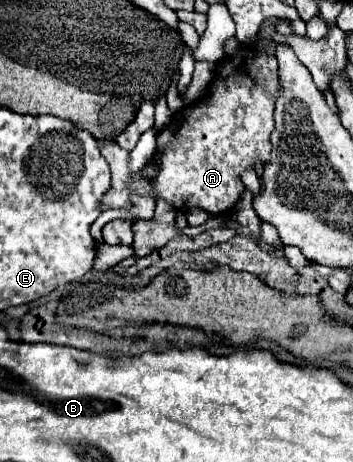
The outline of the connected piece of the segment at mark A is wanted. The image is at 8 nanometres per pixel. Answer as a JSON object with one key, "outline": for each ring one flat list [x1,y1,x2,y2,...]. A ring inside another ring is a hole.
{"outline":[[241,48,235,60,217,66,219,70,207,98,183,106,173,116,173,124,157,134,153,162,159,170,153,182,145,182,139,172,129,178,129,152,121,150,115,142,107,142,101,148,111,168,111,190,105,194,105,210,127,208,131,188,151,198,165,198,179,212,201,208,211,214,225,214,237,204,243,192,239,174,255,166,255,162,263,164,265,158,269,158,269,136,275,124,273,98,277,96,277,60,275,56,257,56,253,48],[243,50,251,50,251,58]]}

